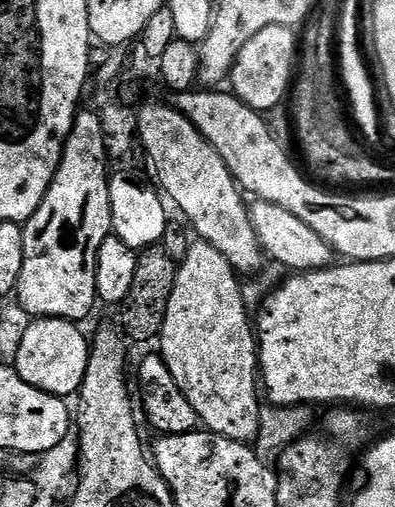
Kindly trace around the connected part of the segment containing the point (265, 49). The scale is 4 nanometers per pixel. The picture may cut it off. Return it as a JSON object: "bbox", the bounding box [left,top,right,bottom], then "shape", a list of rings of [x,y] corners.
{"bbox":[231,25,299,111],"shape":[[[276,25],[275,27],[263,27],[255,39],[247,39],[247,45],[239,51],[237,62],[233,64],[231,74],[231,89],[236,97],[250,108],[258,111],[273,109],[281,100],[286,100],[287,94],[291,89],[291,82],[295,77],[295,58],[299,53],[299,37],[297,37],[292,28],[288,25]]]}

